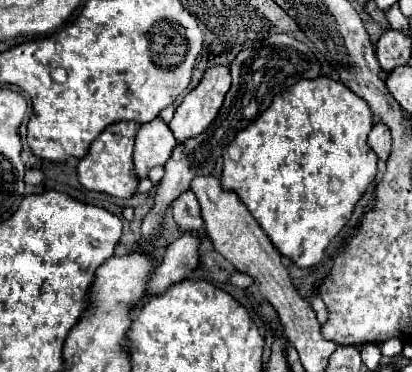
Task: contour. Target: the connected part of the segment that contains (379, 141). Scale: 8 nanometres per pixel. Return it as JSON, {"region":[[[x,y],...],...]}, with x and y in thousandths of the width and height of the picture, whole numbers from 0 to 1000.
{"region":[[[913,325],[898,363],[893,363],[893,390],[903,395],[903,406],[917,417],[917,427],[937,433],[947,422],[947,406],[951,406],[951,368],[947,368],[947,352],[932,331]]]}

